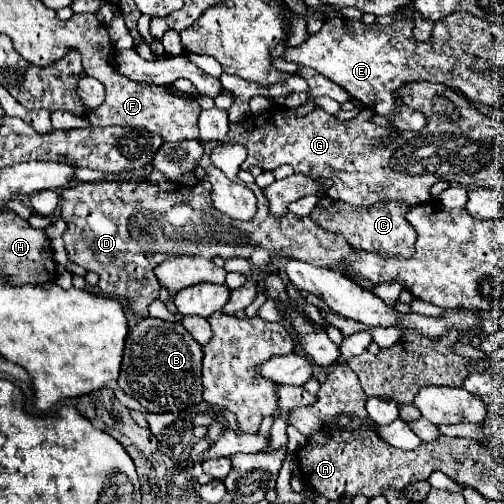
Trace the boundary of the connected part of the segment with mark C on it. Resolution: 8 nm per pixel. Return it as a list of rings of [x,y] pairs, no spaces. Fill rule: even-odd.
[[[322,195],[310,217],[314,223],[324,227],[326,231],[340,233],[346,237],[346,241],[352,247],[362,247],[366,251],[374,251],[380,255],[402,255],[410,257],[414,253],[414,241],[416,241],[416,231],[410,227],[410,223],[404,219],[406,215],[406,203],[398,201],[386,201],[386,203],[376,203],[370,207],[354,207],[350,203],[342,203],[338,199],[330,199],[328,195]]]

